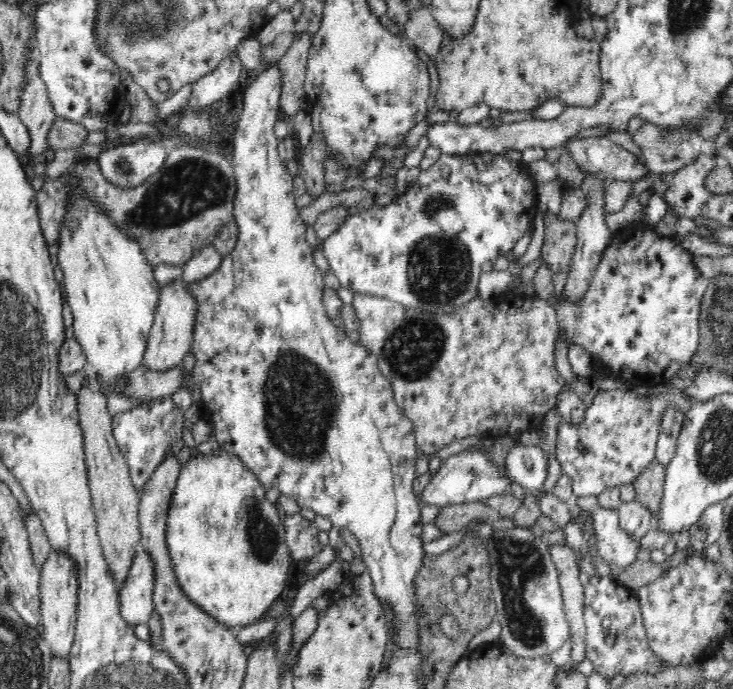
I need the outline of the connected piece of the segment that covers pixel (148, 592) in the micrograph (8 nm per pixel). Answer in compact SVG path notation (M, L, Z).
M142 550L134 557L124 588L121 588L119 604L121 613L132 627L148 623L154 612L154 569L150 555Z

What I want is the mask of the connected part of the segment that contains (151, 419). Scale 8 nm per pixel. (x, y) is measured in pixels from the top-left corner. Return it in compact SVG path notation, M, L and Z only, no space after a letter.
M170 396L151 399L151 403L128 409L111 417L112 432L117 447L129 466L129 477L133 485L141 492L144 485L150 480L154 469L163 462L165 456L172 453L177 455L183 447L184 417Z

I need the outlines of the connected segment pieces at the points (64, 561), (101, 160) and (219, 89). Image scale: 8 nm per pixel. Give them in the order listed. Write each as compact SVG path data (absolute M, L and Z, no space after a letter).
M52 549L40 570L40 598L43 640L48 643L53 656L69 658L70 648L74 642L75 624L78 606L78 564L68 551Z
M138 138L134 144L110 145L96 157L96 165L99 165L103 178L110 182L111 186L121 188L121 190L135 189L139 184L145 182L159 168L162 168L167 156L167 146L163 141L154 142L150 139Z
M236 52L224 58L212 72L192 83L192 92L184 106L186 108L208 108L214 102L230 94L243 80L245 70Z

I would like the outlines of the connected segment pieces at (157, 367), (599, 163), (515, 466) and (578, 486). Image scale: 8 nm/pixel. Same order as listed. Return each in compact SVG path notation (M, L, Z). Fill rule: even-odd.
M182 278L161 288L156 317L147 337L146 352L142 356L142 367L148 372L165 373L181 364L190 353L192 325L195 323L196 301Z
M571 137L564 144L579 168L586 173L603 174L607 180L634 182L647 176L644 167L632 153L609 140L609 137Z
M515 444L506 456L505 466L511 480L521 484L528 492L544 489L548 476L548 455L539 445Z
M675 389L655 398L641 391L599 391L587 407L585 419L576 426L562 422L556 435L556 456L572 479L573 494L598 496L606 488L633 484L638 474L655 459L655 448L666 408L688 412L692 399Z

